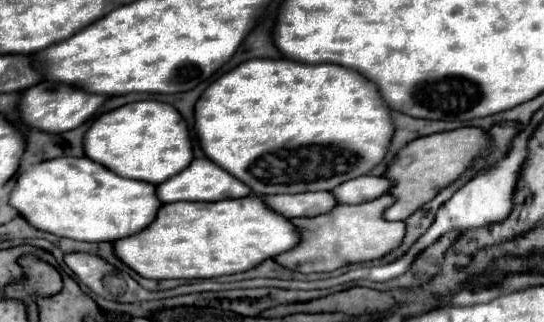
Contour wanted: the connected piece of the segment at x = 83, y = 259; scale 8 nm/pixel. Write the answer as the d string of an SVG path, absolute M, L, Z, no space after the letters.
M65 253L65 265L97 295L103 297L103 259L91 253Z

